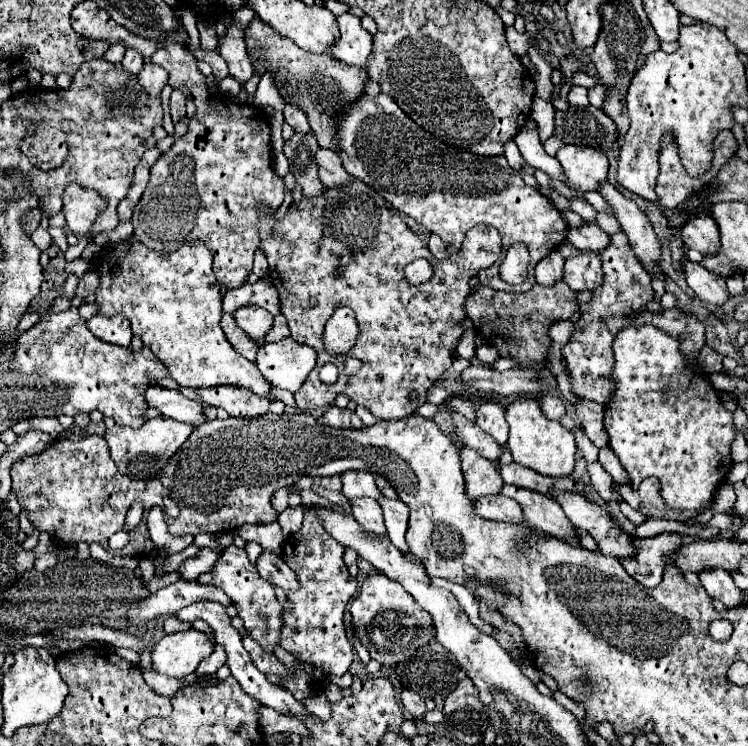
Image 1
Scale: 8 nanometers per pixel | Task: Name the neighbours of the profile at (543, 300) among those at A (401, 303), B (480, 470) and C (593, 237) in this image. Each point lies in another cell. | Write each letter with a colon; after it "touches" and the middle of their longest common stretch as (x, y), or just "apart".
A: touches (464, 304)
B: apart
C: apart

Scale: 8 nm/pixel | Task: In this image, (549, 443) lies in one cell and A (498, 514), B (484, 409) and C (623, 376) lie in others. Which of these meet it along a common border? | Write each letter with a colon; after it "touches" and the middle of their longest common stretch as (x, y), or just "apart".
A: apart
B: touches (508, 426)
C: apart

